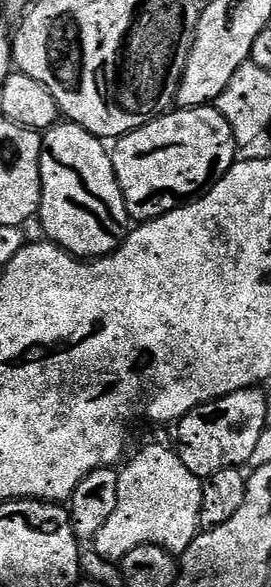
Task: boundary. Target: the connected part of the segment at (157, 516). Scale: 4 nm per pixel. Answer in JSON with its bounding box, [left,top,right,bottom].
[93,443,203,561]

